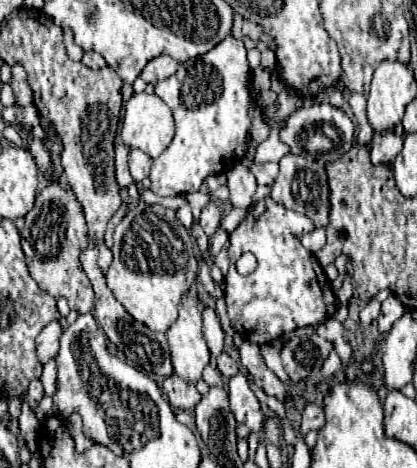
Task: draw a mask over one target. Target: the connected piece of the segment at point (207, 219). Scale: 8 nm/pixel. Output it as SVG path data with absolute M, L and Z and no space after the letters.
M207 203L207 205L201 209L199 223L201 223L203 231L205 231L209 237L219 229L219 221L221 221L221 213L219 213L217 205L215 205L215 203Z

